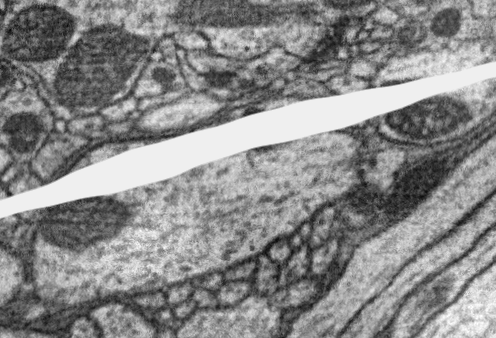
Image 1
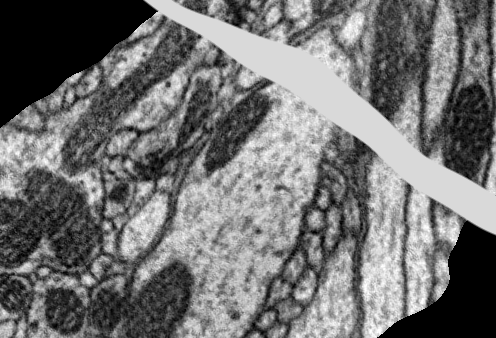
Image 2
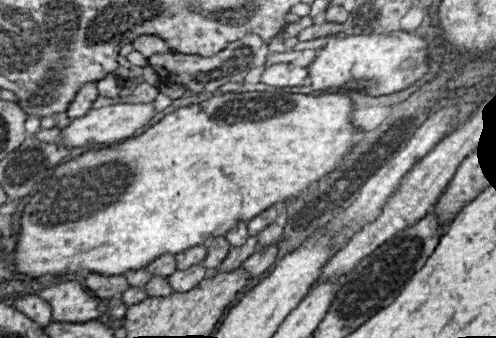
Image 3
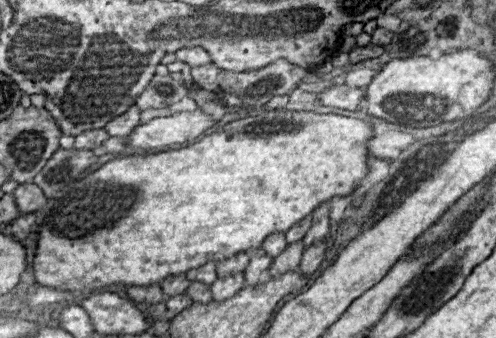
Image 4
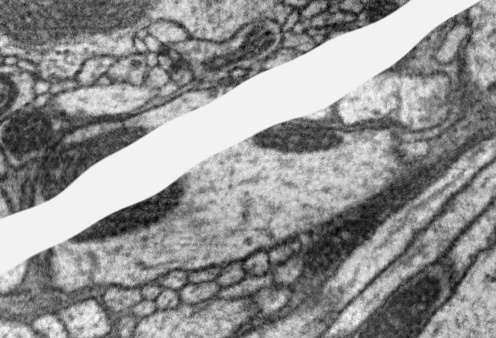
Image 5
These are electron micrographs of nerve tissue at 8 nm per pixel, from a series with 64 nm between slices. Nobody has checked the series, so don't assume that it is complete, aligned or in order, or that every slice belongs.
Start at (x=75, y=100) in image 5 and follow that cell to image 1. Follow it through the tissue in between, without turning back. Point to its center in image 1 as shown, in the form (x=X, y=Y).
(x=192, y=110)

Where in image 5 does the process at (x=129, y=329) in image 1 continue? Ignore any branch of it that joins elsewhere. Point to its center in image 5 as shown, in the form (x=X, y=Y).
(x=86, y=321)

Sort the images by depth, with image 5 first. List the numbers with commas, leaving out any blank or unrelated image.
5, 3, 2, 4, 1

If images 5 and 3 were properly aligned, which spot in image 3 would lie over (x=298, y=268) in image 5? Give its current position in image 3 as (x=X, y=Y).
(x=275, y=236)

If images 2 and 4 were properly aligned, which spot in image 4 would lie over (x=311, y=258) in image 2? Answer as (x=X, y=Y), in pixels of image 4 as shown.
(x=245, y=274)

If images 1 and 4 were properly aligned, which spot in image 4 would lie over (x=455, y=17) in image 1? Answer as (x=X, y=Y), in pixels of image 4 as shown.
(x=456, y=21)

